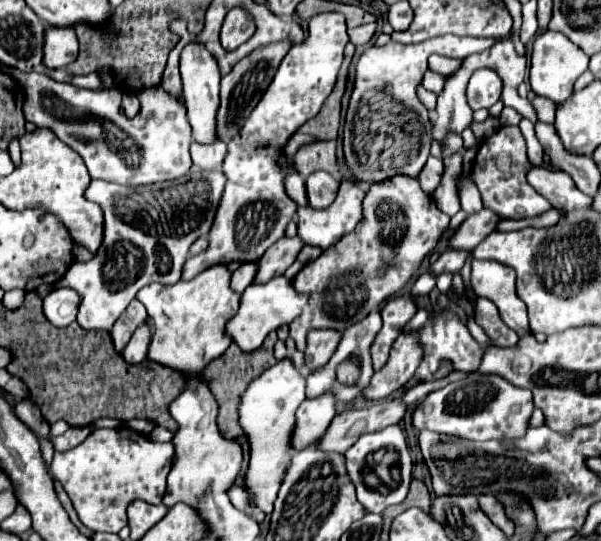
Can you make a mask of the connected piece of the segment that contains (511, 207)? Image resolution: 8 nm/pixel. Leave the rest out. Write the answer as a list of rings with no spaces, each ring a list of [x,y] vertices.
[[[518,127],[498,129],[494,135],[482,141],[478,151],[478,161],[472,165],[468,179],[478,187],[484,207],[492,209],[502,219],[532,219],[552,209],[548,199],[544,199],[526,183],[526,141]]]

